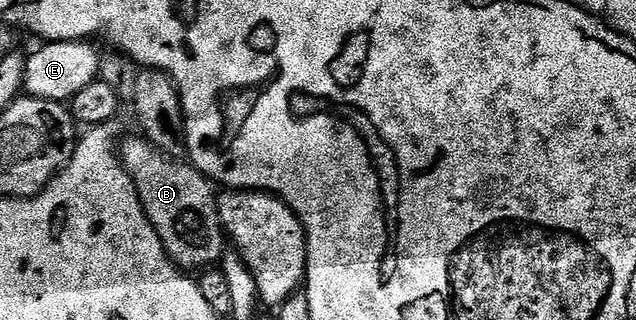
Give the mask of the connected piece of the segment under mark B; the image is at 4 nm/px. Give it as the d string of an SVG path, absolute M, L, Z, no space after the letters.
M143 136L135 137L125 137L119 143L118 153L132 177L154 232L158 232L158 240L162 240L164 250L181 271L203 272L215 267L224 256L226 235L218 216L218 194L213 183L187 161L162 153Z

